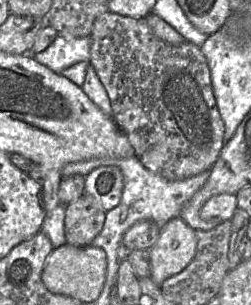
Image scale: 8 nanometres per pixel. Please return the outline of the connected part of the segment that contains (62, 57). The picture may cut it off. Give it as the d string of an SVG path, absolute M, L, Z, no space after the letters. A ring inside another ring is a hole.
M58 34L44 51L33 55L35 61L57 74L75 63L88 62L89 58L89 37L71 38L61 34Z

